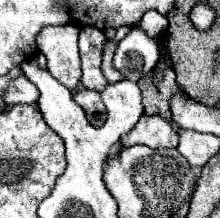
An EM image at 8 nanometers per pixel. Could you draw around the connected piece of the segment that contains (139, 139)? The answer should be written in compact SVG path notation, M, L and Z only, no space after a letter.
M142 115L132 131L120 137L120 149L132 145L146 145L150 149L166 149L178 145L178 133L172 129L170 121L160 115Z

